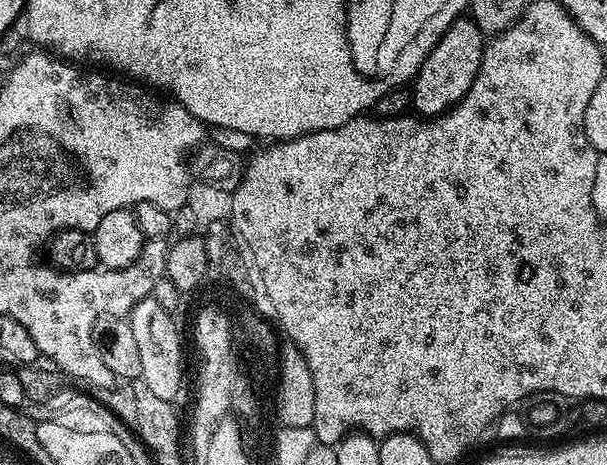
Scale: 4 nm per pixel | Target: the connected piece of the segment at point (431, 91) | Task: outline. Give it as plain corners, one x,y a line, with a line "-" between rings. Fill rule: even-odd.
459,18
447,26
447,30
435,42
431,54
421,63
421,68
411,81
413,94
412,111
421,118
441,116
471,90
471,82
475,82
475,74
479,74
479,66
483,62
486,33
479,30
479,26
472,18

